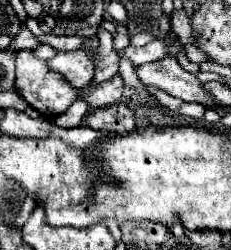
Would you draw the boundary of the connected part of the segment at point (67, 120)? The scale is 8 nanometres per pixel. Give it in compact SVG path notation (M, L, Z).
M76 101L68 111L54 117L54 125L58 125L58 127L80 127L86 113L88 113L88 105L84 101Z

